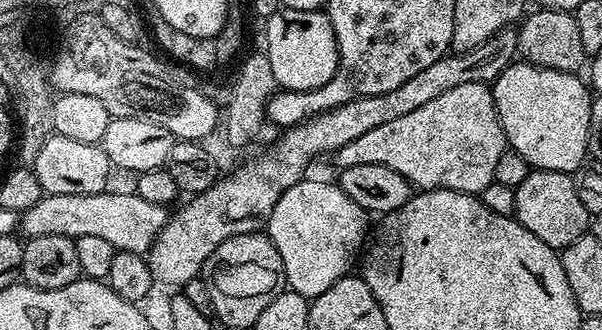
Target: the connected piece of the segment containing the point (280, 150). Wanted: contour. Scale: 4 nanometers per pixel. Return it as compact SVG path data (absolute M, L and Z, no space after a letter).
M502 30L495 36L489 38L483 45L465 53L456 52L442 56L437 62L432 62L425 70L413 74L409 82L401 82L397 90L389 90L389 94L373 94L372 96L362 96L353 102L345 102L345 106L337 106L333 110L323 112L303 124L295 124L282 133L283 137L275 144L275 152L268 156L259 156L256 160L251 160L248 164L240 166L236 172L220 175L209 190L192 195L191 200L184 208L176 207L170 213L167 225L157 234L153 246L145 253L147 264L151 268L152 281L168 286L182 286L196 279L203 271L203 264L229 238L237 234L249 234L260 231L261 225L270 216L273 206L293 186L298 180L304 179L307 167L311 164L314 156L333 154L336 149L346 146L348 142L353 142L353 138L361 138L361 134L366 134L368 130L373 130L376 126L382 126L385 122L394 122L404 114L409 114L413 110L418 110L425 106L425 102L433 102L433 98L445 94L445 90L453 90L453 86L461 86L464 82L494 82L497 77L504 72L508 64L516 59L519 47L519 37L514 31Z

